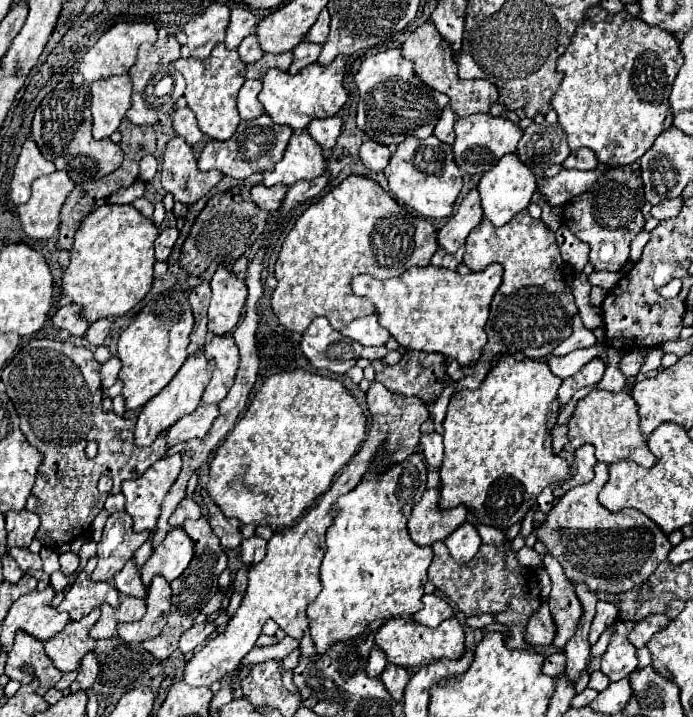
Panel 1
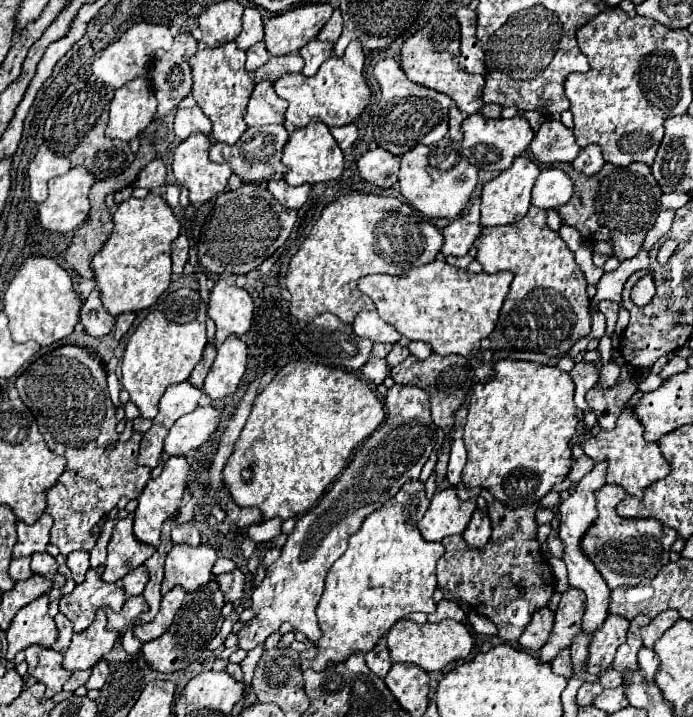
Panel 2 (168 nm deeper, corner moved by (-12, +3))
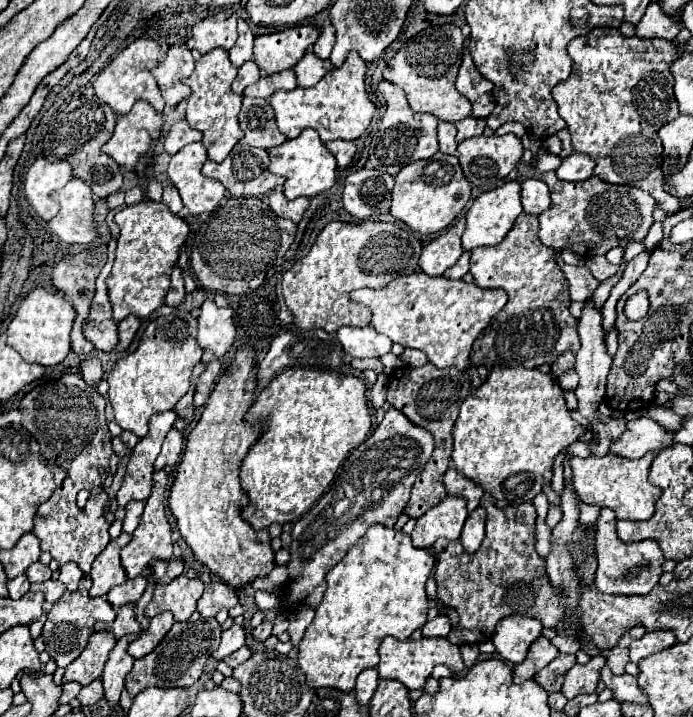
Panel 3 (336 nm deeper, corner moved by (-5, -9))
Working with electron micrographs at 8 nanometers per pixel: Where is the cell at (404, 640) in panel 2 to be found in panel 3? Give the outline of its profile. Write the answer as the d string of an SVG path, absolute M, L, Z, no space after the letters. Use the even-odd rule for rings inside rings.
M393 636L385 638L379 646L379 656L381 656L381 662L377 666L379 670L379 676L381 678L389 678L389 680L399 680L401 684L405 684L409 690L417 690L417 688L423 688L427 678L431 676L431 670L437 666L437 664L445 664L449 666L455 674L461 672L465 668L463 664L463 656L461 656L461 650L457 644L449 644L447 638L421 638L421 640L397 640Z

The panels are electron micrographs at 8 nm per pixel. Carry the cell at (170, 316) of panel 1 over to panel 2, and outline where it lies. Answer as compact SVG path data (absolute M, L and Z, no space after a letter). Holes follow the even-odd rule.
M192 288L164 296L130 336L122 356L120 384L144 418L154 420L158 400L168 386L188 380L206 348L206 304Z

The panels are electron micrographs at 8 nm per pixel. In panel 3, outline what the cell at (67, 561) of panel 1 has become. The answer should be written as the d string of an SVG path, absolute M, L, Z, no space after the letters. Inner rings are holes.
M69 562L69 564L61 566L61 570L59 570L59 580L67 586L69 592L77 590L77 584L79 584L81 576L83 576L83 572L79 570L79 566L75 562Z

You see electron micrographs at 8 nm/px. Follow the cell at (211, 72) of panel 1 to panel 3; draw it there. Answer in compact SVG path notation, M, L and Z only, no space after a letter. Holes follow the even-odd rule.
M215 48L209 54L203 54L201 60L195 64L193 74L187 78L187 84L191 86L191 96L187 98L187 122L191 128L203 132L203 146L207 148L207 156L213 162L221 162L227 158L231 148L239 142L243 132L239 130L239 108L243 96L235 94L231 90L231 84L237 76L237 68L229 62L227 50Z

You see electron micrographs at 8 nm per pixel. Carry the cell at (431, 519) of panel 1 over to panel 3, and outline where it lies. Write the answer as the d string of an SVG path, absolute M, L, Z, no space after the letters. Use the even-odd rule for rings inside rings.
M447 496L433 510L417 518L415 530L411 532L415 548L431 548L437 538L457 540L467 520L467 500Z

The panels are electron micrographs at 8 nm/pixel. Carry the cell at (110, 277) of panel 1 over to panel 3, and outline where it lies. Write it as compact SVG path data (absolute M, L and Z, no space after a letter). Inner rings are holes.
M143 200L117 212L115 222L121 234L117 240L113 270L107 278L107 290L113 306L113 322L119 324L129 314L145 318L163 304L163 298L169 290L171 268L179 258L179 248L189 234L189 226L181 216L171 214L163 202L151 200Z

